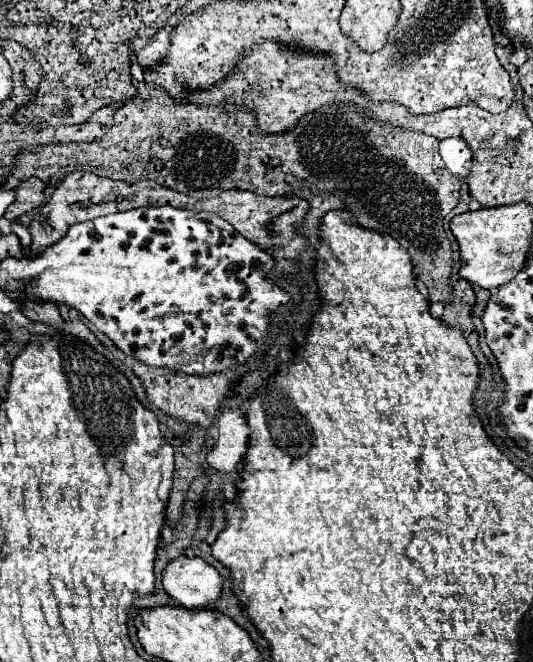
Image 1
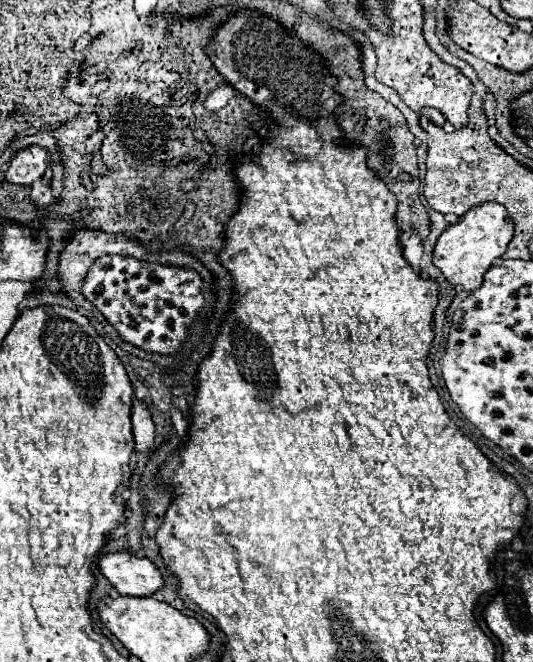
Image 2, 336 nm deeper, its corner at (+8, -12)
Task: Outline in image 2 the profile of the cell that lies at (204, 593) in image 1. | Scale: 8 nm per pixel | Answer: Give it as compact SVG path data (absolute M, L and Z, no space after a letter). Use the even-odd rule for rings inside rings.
M132 552L102 554L98 568L112 586L126 596L154 596L164 588L162 572L152 560L138 558Z

